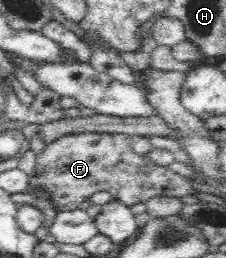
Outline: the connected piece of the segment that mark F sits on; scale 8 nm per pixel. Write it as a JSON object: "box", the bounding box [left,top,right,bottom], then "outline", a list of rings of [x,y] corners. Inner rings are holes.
{"box":[23,134,197,227],"outline":[[[71,134],[56,139],[36,155],[35,175],[28,179],[28,186],[23,192],[38,196],[31,205],[43,214],[43,227],[50,227],[57,213],[77,209],[85,199],[89,199],[97,191],[107,191],[114,200],[129,207],[137,203],[147,203],[155,195],[180,198],[197,192],[197,189],[193,188],[184,176],[173,172],[167,166],[155,165],[155,162],[151,161],[147,155],[137,154],[129,145],[129,138],[130,136],[125,134]],[[159,183],[163,183],[167,191],[151,191],[151,189],[157,189]],[[41,191],[47,191],[51,199],[43,198]]]}

